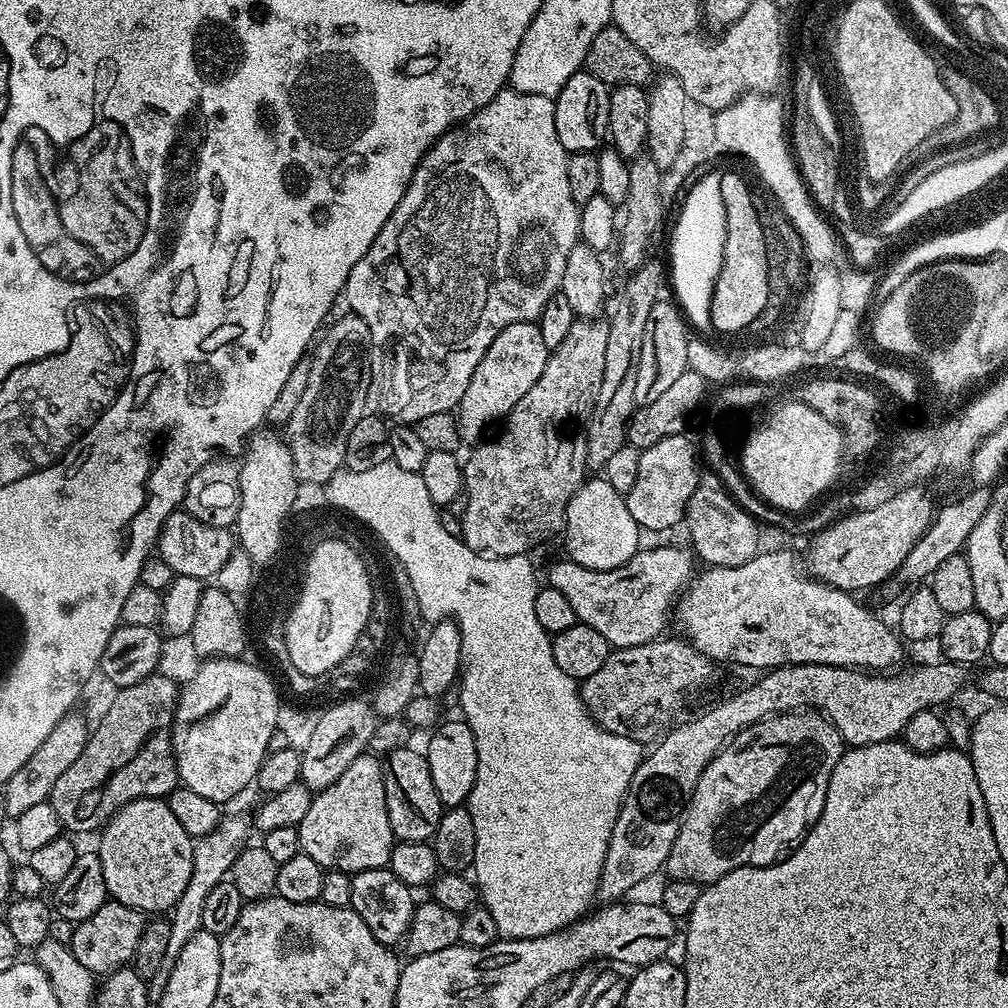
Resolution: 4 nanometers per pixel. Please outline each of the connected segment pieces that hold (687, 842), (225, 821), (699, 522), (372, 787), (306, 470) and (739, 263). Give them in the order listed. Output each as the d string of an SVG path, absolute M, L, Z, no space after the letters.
M815 710L769 716L743 728L702 770L668 855L667 875L707 886L727 872L773 863L822 814L830 774L845 751L836 727Z
M223 815L214 831L195 839L192 845L194 850L194 867L190 874L190 883L182 892L182 898L178 900L169 915L170 924L169 947L165 951L165 957L162 958L161 969L151 980L147 981L148 998L151 1003L159 1003L164 990L166 990L167 979L170 978L170 972L174 968L174 962L186 942L193 935L201 931L202 907L206 900L206 895L210 894L214 886L223 881L230 873L238 854L247 845L248 834L252 831L251 821L244 816Z
M701 484L696 488L687 503L684 522L688 524L691 547L695 555L704 560L705 565L717 568L744 565L759 551L759 523L718 486Z
M365 754L354 758L354 762L346 766L346 771L342 773L342 778L338 778L338 782L313 795L310 810L306 810L306 818L302 818L298 831L300 851L314 858L314 862L318 862L325 870L355 874L362 870L387 868L394 837L390 830L390 814L386 814L386 786L381 757Z
M347 315L333 319L327 325L328 333L326 328L319 337L316 352L314 348L311 353L310 382L306 382L302 402L298 402L298 410L294 410L286 426L286 443L294 458L296 479L303 483L305 480L323 486L345 467L347 439L364 417L365 387L369 385L369 365L374 357L370 330L361 316Z
M724 172L720 177L720 185L722 186L722 202L724 203L724 209L726 210L726 246L724 247L724 253L722 254L722 270L718 274L716 279L716 285L714 286L714 294L712 295L712 305L710 306L710 314L716 315L716 326L722 330L731 330L733 333L740 334L740 324L749 324L749 318L756 316L756 312L761 312L760 307L764 305L766 300L765 286L764 286L764 240L760 240L760 224L756 224L756 212L752 212L752 204L748 204L748 191L746 188L749 185L749 181L739 176L736 172Z

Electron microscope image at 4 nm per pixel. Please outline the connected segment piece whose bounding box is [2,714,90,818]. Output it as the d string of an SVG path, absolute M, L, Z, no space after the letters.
M76 715L63 716L58 726L54 726L54 730L46 734L46 742L42 742L42 746L34 750L30 762L26 762L22 770L18 770L2 785L2 799L6 802L6 814L9 818L26 814L26 810L45 803L51 797L54 782L58 782L58 778L62 778L62 774L66 774L66 770L70 770L70 766L78 762L90 735L90 724Z

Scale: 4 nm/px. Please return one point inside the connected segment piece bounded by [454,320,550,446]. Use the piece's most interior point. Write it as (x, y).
(516, 358)

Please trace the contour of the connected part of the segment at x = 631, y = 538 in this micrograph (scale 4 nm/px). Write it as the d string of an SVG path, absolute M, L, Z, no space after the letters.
M603 478L585 479L579 490L570 498L564 515L564 548L567 559L578 562L590 570L614 570L640 551L642 529L630 515L625 493L614 490Z

